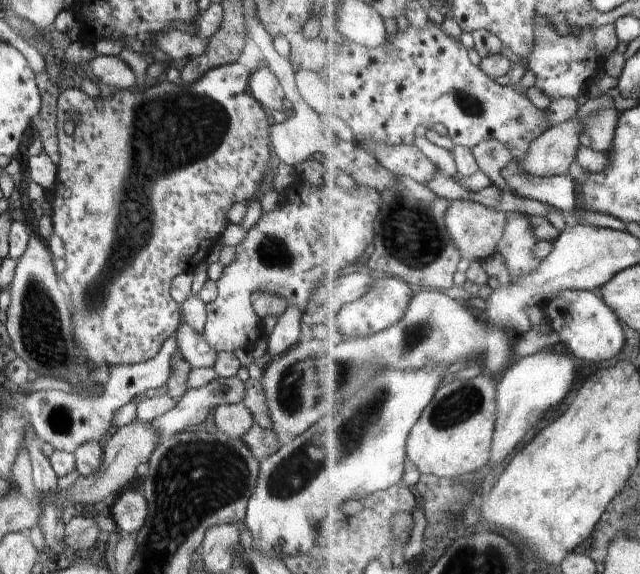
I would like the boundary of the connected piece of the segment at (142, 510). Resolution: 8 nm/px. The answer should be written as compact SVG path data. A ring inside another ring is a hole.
M126 487L114 501L110 513L120 532L136 533L145 523L148 514L147 500L138 489Z

